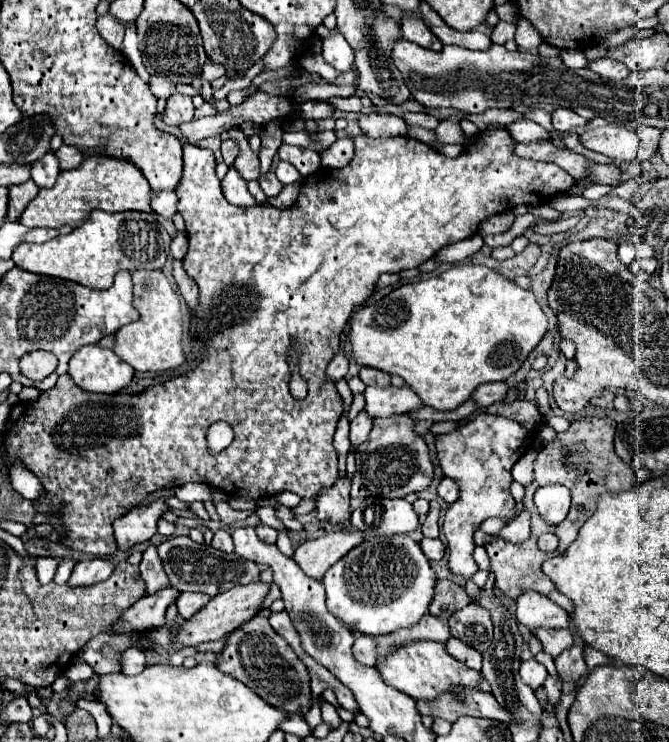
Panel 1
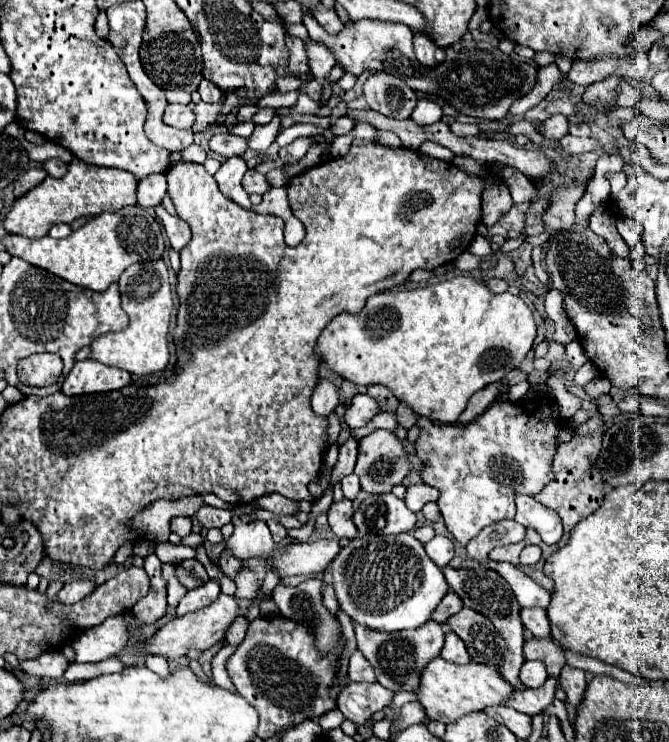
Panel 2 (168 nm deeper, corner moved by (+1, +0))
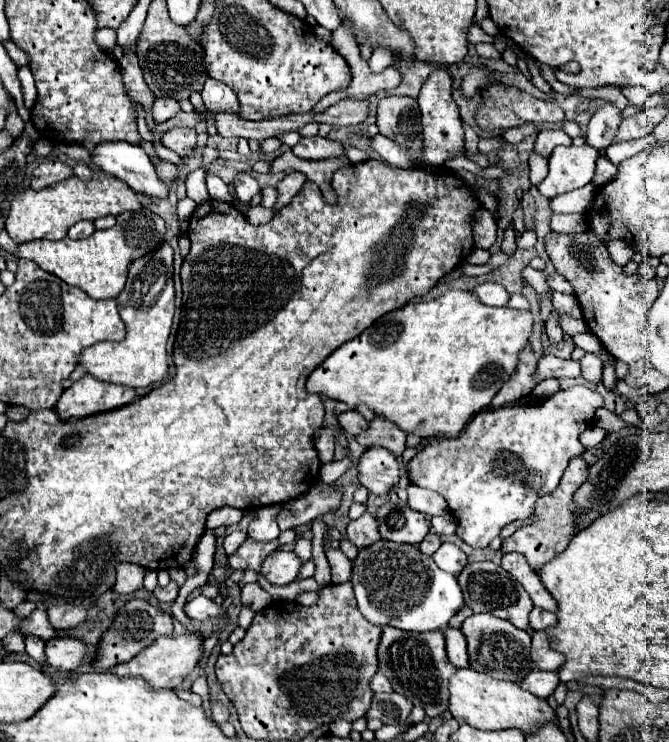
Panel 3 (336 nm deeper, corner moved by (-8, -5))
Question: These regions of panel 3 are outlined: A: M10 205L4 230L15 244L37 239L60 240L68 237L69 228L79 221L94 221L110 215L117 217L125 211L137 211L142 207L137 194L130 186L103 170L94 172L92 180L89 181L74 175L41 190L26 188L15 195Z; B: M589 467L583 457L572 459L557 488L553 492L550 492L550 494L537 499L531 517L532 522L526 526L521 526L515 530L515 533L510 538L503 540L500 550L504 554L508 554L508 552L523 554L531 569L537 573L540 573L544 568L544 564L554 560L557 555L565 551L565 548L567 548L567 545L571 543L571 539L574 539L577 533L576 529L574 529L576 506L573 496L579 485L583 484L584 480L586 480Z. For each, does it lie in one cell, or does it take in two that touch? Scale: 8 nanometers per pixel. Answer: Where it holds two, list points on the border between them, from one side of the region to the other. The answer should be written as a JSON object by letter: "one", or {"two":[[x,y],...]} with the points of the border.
{"A":"one","B":"one"}

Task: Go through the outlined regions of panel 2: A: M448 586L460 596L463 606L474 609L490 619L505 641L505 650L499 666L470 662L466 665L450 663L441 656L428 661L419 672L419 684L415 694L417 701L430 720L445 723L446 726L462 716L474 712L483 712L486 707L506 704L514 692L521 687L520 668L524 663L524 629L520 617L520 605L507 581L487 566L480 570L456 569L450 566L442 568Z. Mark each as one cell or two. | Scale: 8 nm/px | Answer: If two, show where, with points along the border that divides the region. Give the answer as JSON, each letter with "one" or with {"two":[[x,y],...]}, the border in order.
{"A":{"two":[[497,668],[497,673],[512,688],[513,692]]}}

